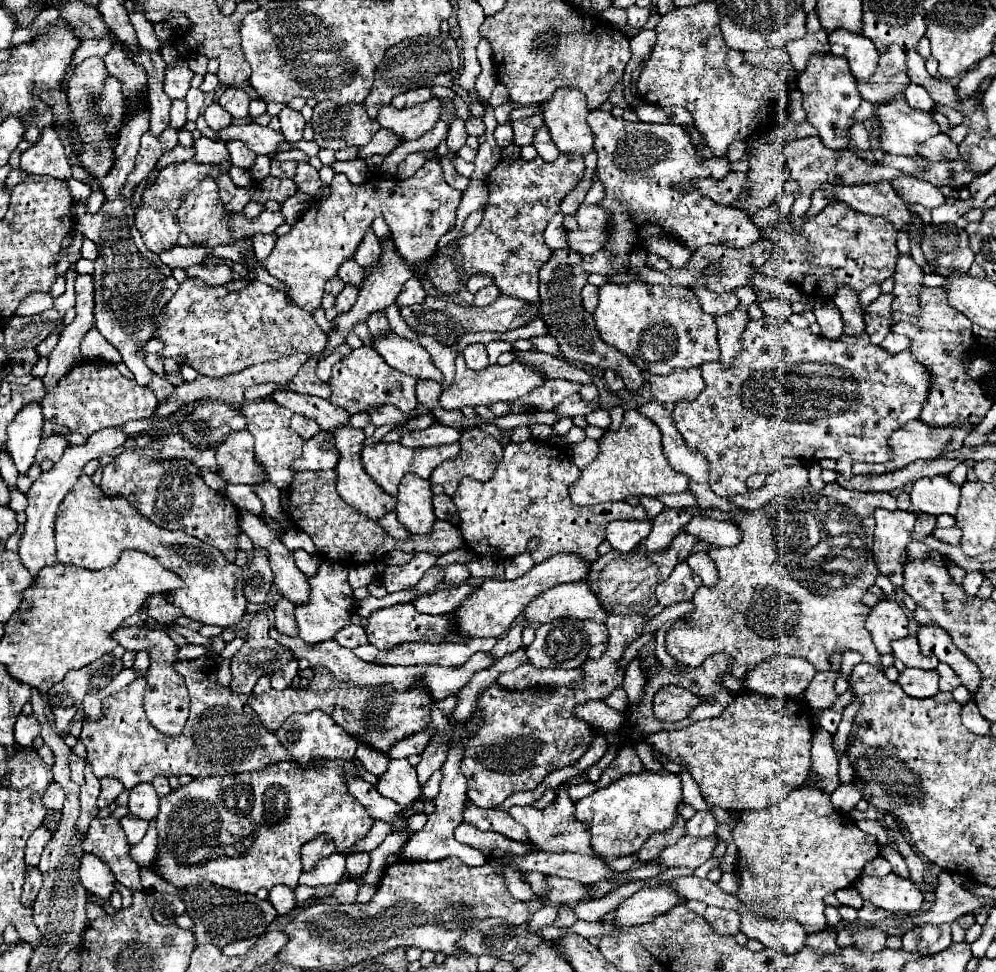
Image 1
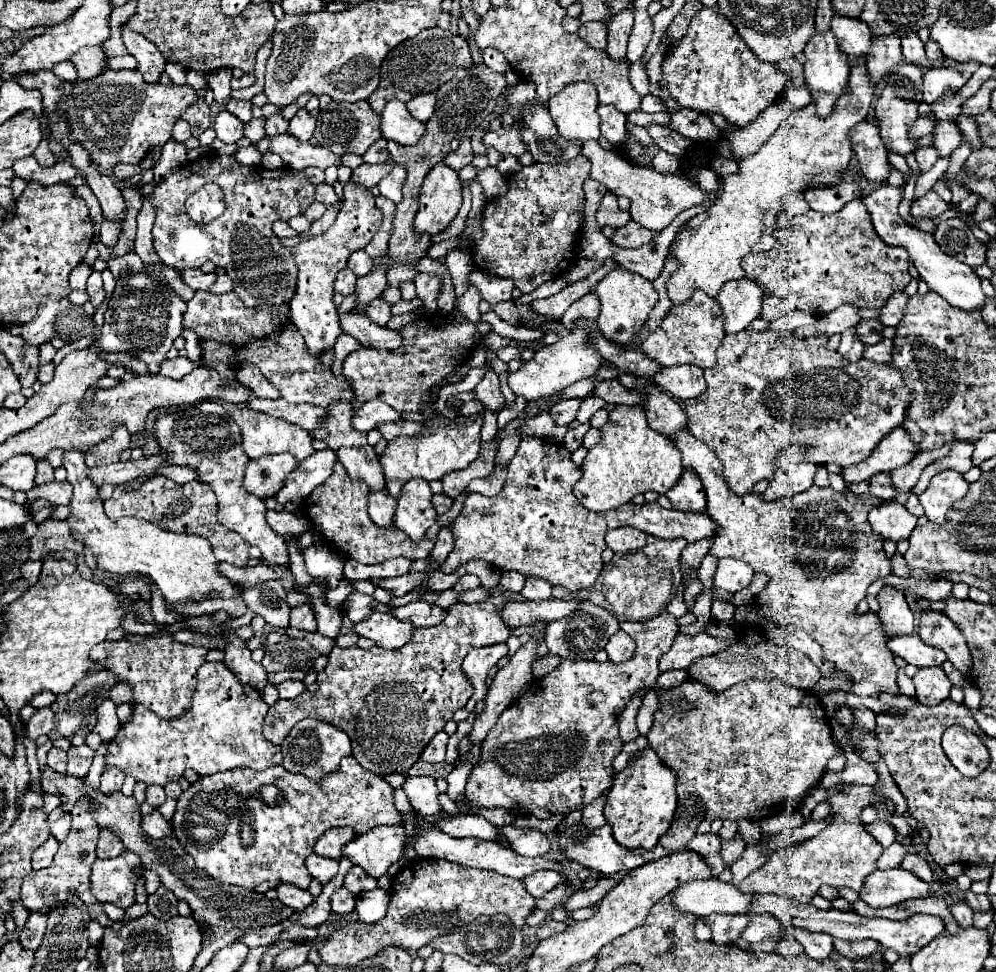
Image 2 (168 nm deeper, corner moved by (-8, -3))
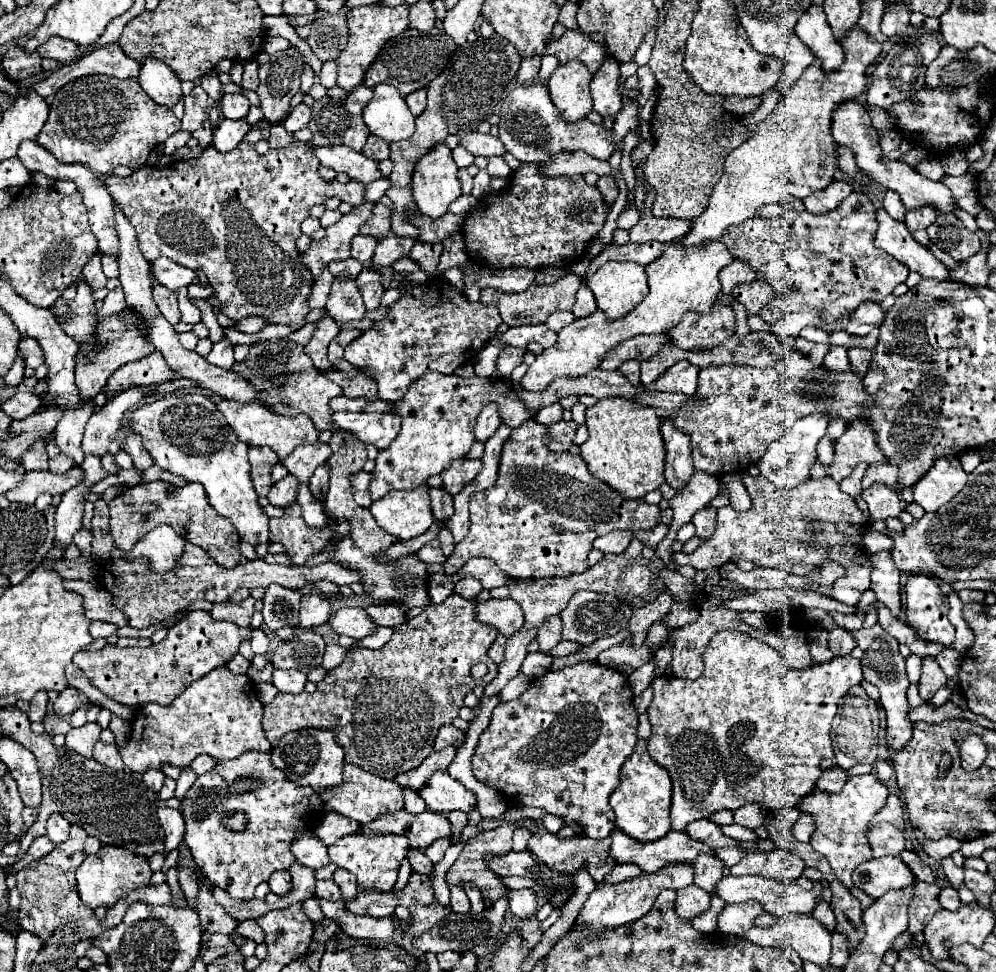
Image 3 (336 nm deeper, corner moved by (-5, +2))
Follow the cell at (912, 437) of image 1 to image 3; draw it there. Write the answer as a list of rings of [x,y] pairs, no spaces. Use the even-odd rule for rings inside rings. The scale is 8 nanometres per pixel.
[[[855,420],[847,426],[847,432],[835,442],[835,460],[831,466],[831,478],[841,482],[849,478],[859,462],[887,462],[887,456],[877,446],[877,436],[867,422]]]

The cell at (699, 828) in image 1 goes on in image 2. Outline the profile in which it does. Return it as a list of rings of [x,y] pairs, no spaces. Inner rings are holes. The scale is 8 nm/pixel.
[[[706,833],[706,835],[694,835],[694,839],[686,845],[686,849],[698,853],[708,865],[710,865],[710,873],[712,877],[718,877],[726,865],[720,857],[720,837]]]

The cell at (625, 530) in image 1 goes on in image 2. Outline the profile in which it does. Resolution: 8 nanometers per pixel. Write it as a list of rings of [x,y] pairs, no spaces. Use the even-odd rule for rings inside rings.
[[[612,529],[606,533],[606,545],[614,553],[630,553],[646,545],[646,533],[640,533],[638,529]]]

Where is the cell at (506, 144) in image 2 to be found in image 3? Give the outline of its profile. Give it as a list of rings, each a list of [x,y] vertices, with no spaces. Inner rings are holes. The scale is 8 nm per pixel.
[[[471,132],[461,138],[461,146],[465,146],[473,156],[503,156],[505,146],[497,136]]]

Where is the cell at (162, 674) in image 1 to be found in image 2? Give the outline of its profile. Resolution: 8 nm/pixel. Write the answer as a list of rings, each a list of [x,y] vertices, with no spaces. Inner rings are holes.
[[[154,637],[140,643],[102,641],[90,651],[90,661],[114,673],[116,681],[124,681],[134,689],[132,705],[140,703],[158,717],[178,717],[190,709],[190,697],[196,687],[196,671],[206,663],[210,647],[194,647],[174,641],[172,637]]]

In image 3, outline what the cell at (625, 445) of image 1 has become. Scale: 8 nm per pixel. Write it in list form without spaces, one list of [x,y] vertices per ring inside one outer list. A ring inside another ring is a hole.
[[[605,398],[599,400],[593,408],[587,408],[587,428],[589,428],[589,438],[581,446],[581,458],[587,462],[589,472],[601,482],[609,484],[609,488],[617,490],[621,496],[633,500],[633,498],[643,498],[647,492],[657,490],[665,482],[665,444],[661,440],[661,418],[653,408],[641,408],[633,400],[627,398]]]

